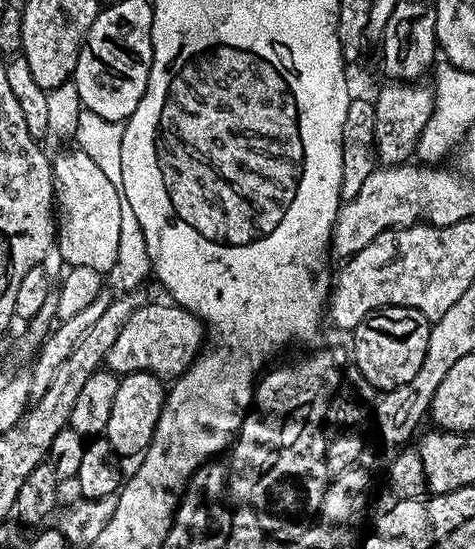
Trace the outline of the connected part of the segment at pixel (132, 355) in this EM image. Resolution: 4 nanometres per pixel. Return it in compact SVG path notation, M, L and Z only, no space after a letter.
M146 302L126 318L126 324L110 346L106 368L120 376L129 376L131 372L152 372L165 382L172 382L196 361L202 351L200 343L203 340L206 340L205 325L193 312L171 302Z

